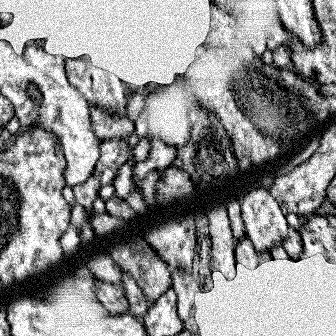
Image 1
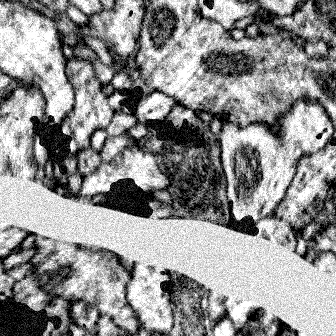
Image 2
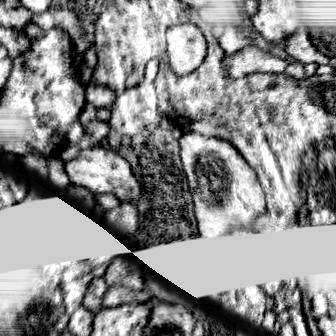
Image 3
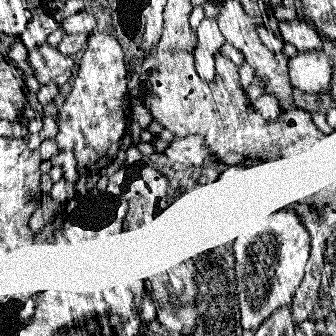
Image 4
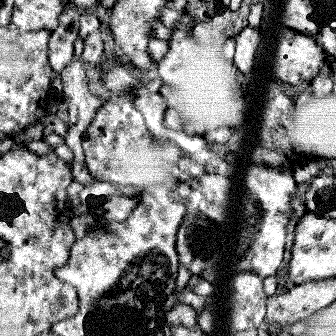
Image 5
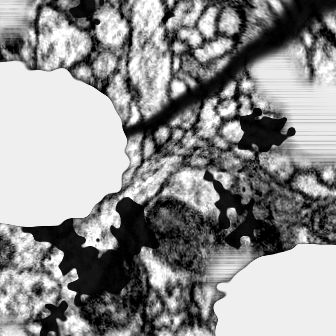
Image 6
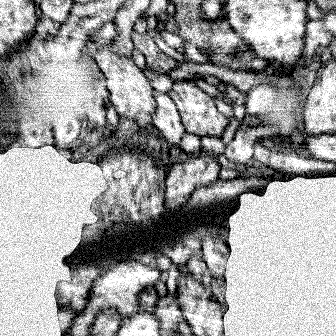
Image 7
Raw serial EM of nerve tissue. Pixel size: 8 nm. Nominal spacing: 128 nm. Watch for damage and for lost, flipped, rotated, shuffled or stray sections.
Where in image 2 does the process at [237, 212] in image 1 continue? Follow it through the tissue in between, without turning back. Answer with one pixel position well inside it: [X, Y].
[216, 301]

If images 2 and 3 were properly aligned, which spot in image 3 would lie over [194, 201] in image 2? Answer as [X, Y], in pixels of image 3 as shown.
[147, 188]

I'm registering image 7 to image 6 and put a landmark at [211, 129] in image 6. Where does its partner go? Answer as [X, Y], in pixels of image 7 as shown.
[211, 143]

